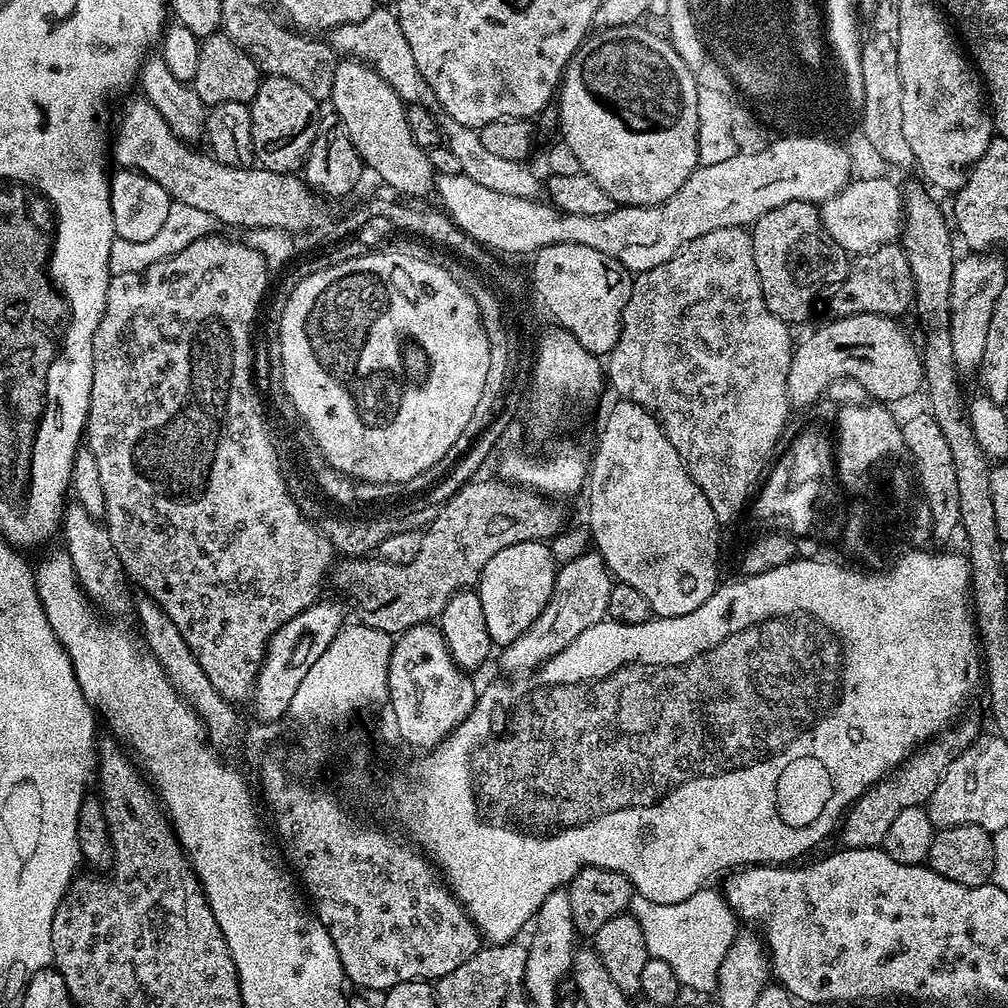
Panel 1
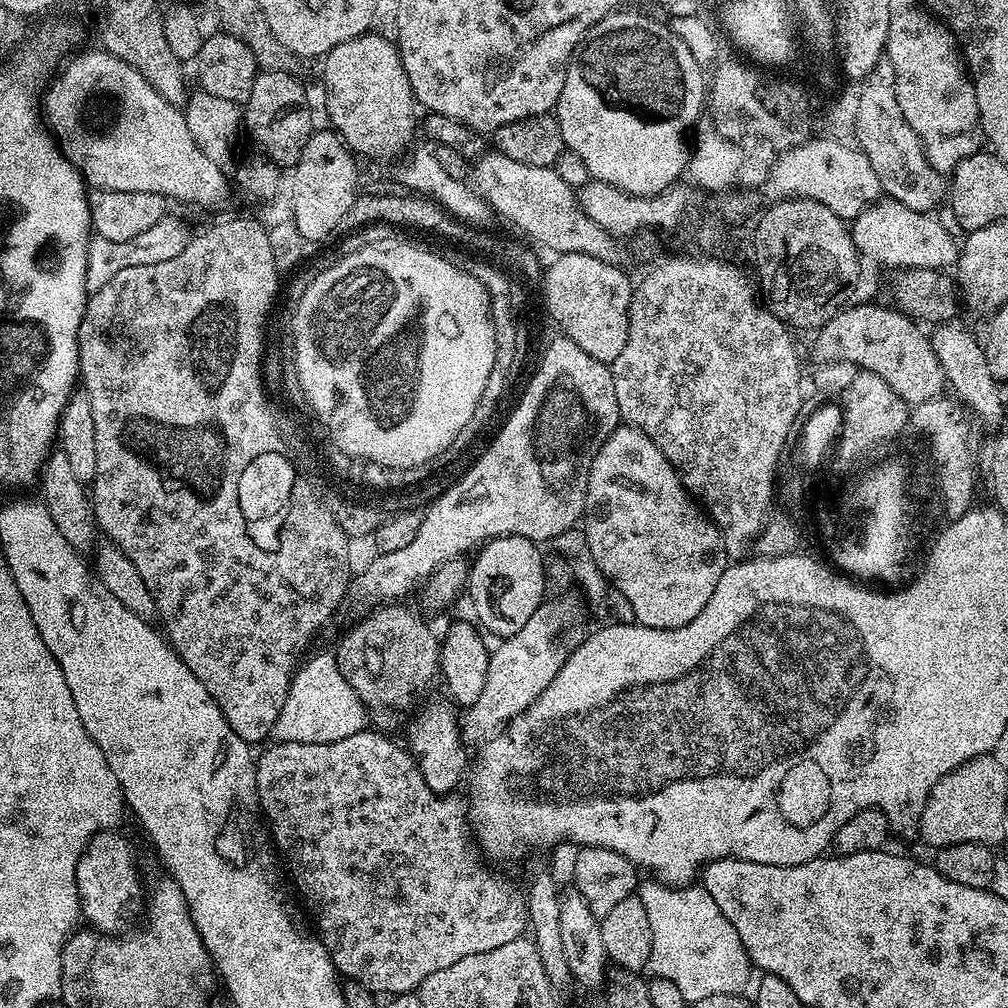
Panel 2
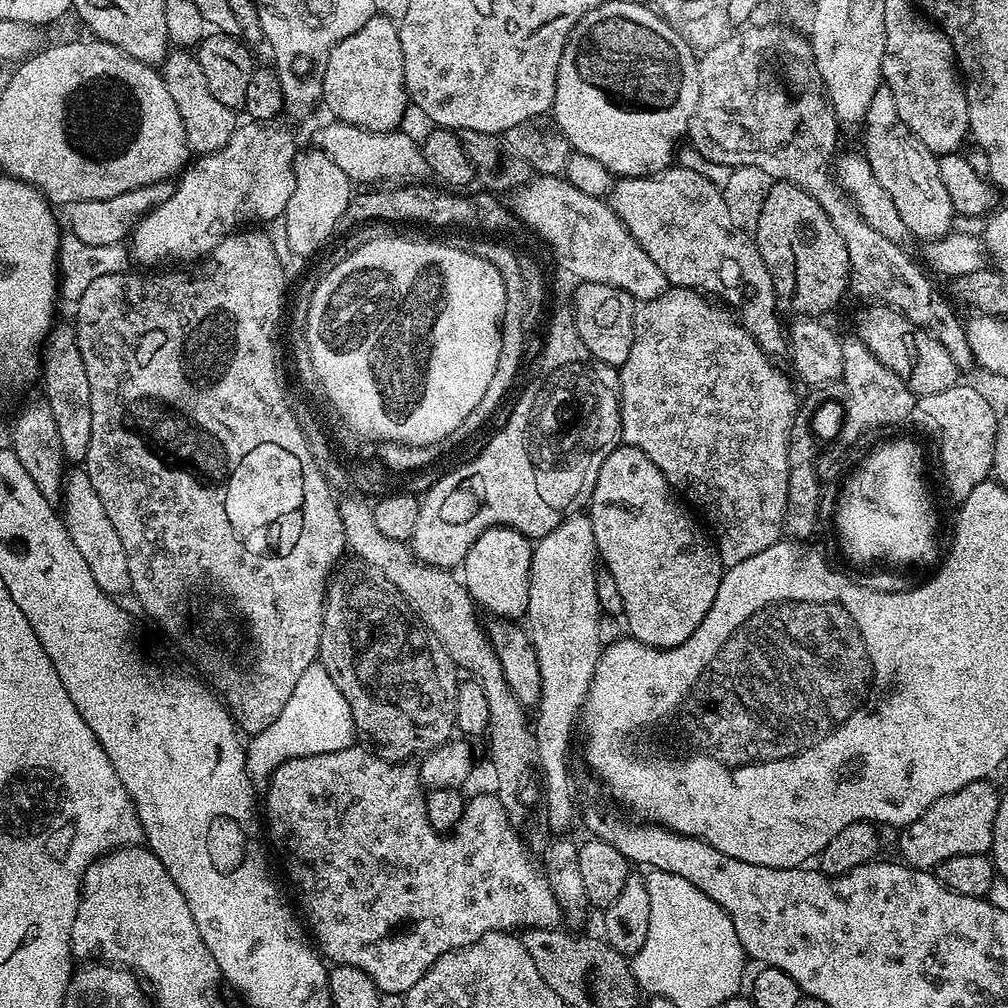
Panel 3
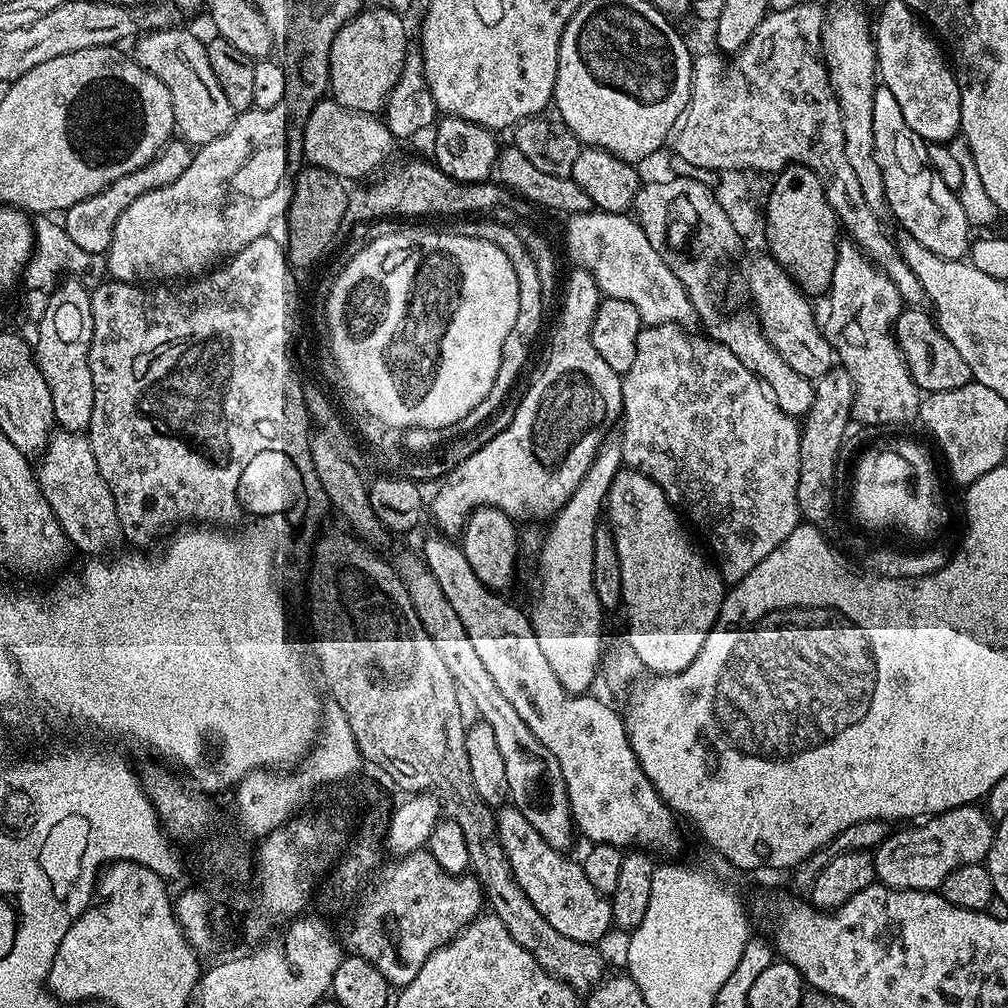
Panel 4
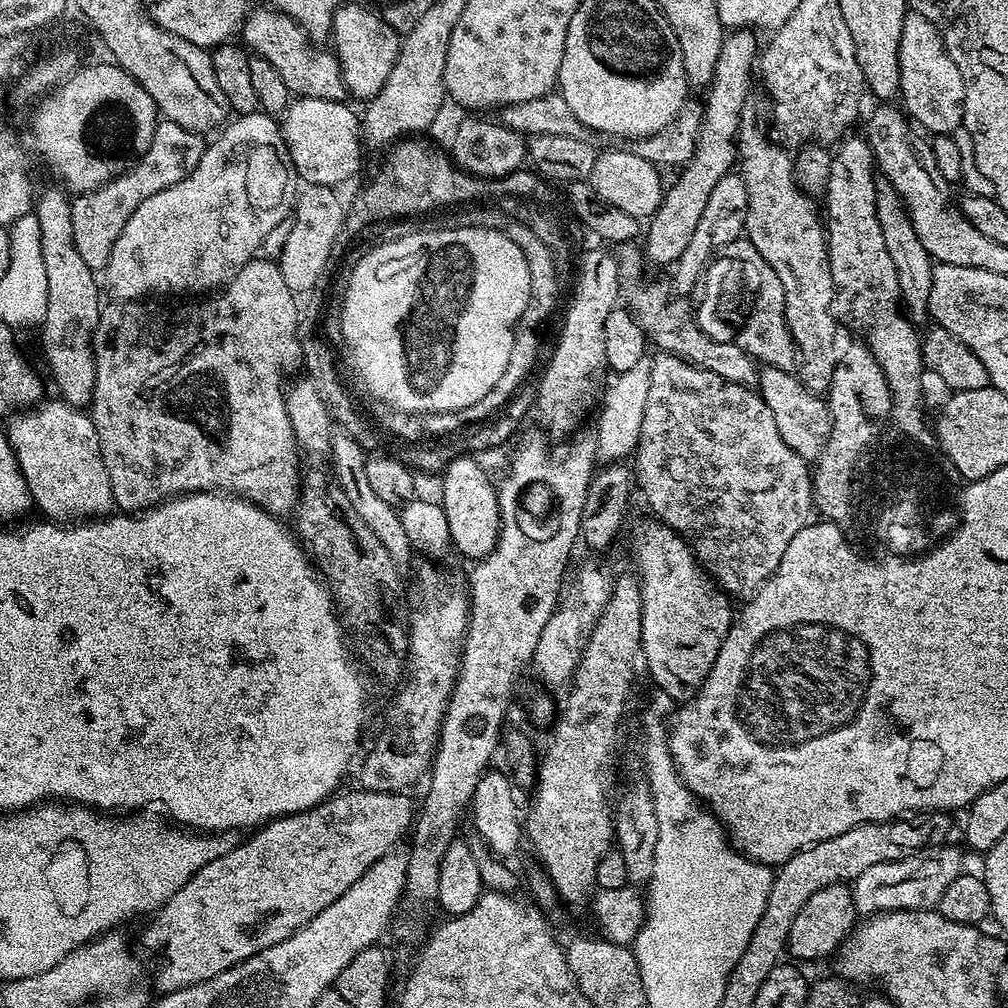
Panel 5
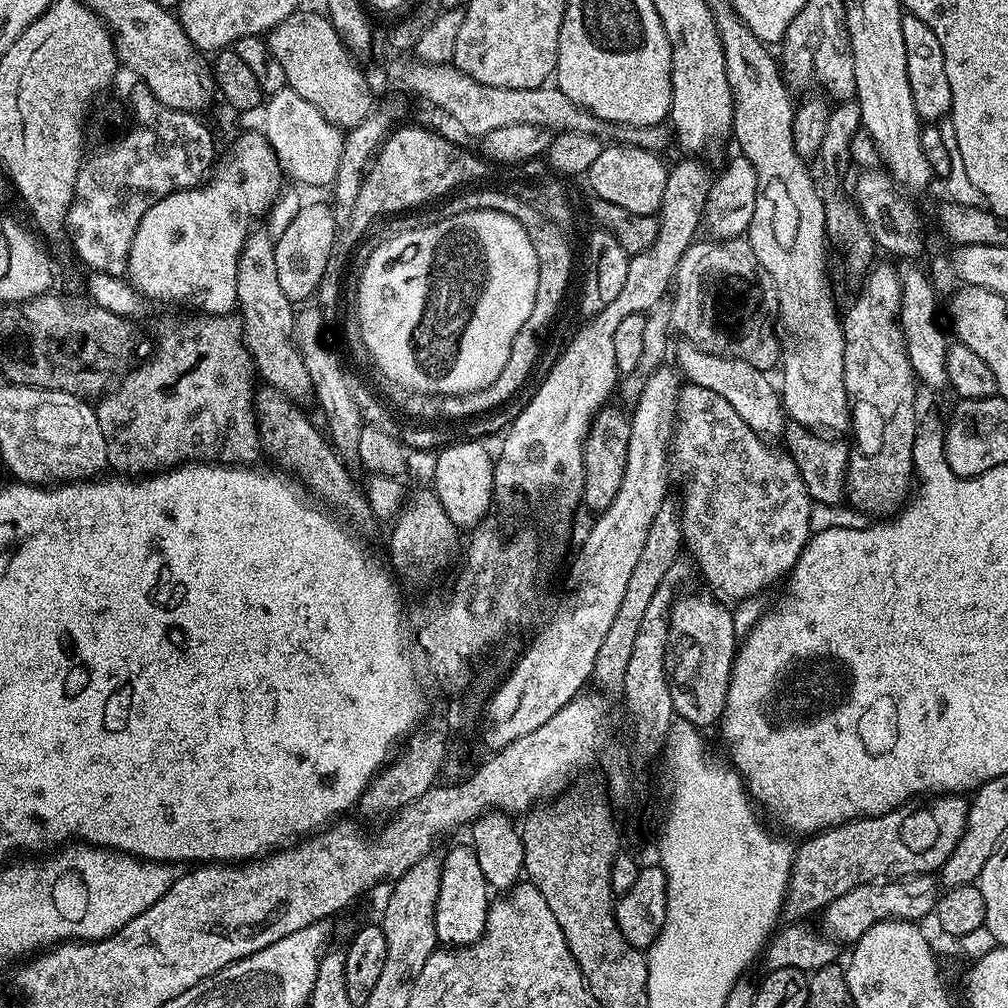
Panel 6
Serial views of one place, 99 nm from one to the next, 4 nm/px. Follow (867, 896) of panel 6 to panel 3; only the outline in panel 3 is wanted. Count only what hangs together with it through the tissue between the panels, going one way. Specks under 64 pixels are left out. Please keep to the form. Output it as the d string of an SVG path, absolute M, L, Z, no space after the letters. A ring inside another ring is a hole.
M979 780L946 798L938 798L926 814L903 825L899 859L911 868L932 870L946 858L954 858L958 854L987 853L992 846L999 805L998 788L988 780Z

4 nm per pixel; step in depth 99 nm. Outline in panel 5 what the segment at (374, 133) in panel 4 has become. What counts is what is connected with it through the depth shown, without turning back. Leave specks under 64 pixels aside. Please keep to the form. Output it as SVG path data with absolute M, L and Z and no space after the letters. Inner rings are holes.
M296 98L282 116L284 141L297 177L305 185L340 186L360 168L361 117L347 108L347 103L322 98Z

